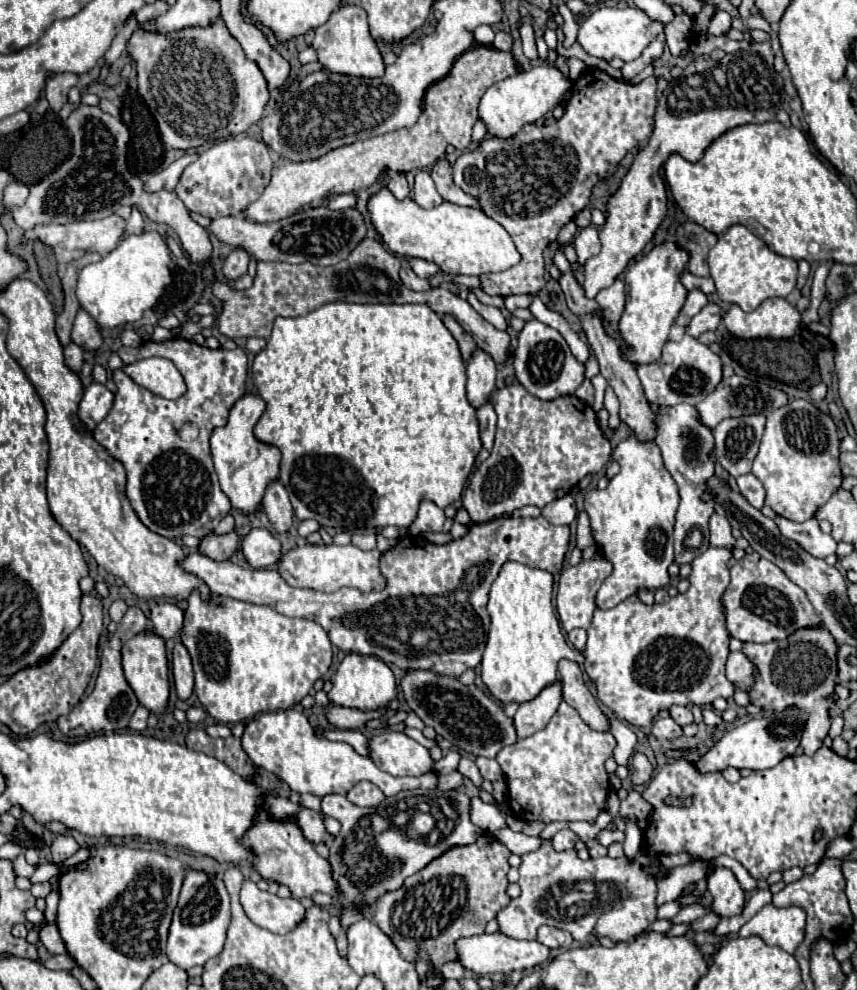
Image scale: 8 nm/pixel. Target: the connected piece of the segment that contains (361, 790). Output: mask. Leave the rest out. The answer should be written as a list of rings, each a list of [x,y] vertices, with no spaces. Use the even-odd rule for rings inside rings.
[[[359,782],[347,792],[347,800],[357,806],[379,806],[385,800],[385,794],[371,782]]]

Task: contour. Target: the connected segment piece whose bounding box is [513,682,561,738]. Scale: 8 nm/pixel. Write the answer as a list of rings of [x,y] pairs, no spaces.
[[[555,682],[547,688],[543,688],[543,692],[535,700],[521,704],[517,714],[513,716],[517,736],[527,738],[527,736],[543,730],[549,724],[551,716],[555,714],[559,702],[561,702],[561,684]]]

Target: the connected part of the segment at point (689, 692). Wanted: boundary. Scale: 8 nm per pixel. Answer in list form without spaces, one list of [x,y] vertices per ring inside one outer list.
[[[709,548],[707,552],[703,552],[701,556],[697,556],[691,564],[691,576],[689,576],[689,582],[691,582],[691,588],[685,592],[685,594],[677,594],[675,598],[669,598],[667,602],[663,604],[643,604],[637,596],[629,596],[627,600],[623,600],[621,604],[617,604],[615,608],[609,608],[609,610],[601,610],[597,608],[595,614],[593,614],[593,622],[587,630],[589,638],[587,638],[587,646],[585,646],[585,672],[589,674],[591,680],[595,680],[597,684],[597,698],[619,718],[619,720],[627,720],[629,724],[633,726],[649,726],[655,716],[661,712],[661,710],[667,710],[669,706],[673,704],[681,704],[681,706],[687,706],[687,704],[697,704],[697,706],[707,706],[711,704],[715,698],[723,696],[723,698],[731,698],[733,696],[733,686],[731,682],[725,678],[725,662],[727,662],[727,656],[729,656],[729,632],[723,624],[723,604],[721,604],[721,596],[723,592],[727,590],[727,584],[729,584],[729,570],[727,570],[727,560],[731,558],[731,550],[727,548]]]

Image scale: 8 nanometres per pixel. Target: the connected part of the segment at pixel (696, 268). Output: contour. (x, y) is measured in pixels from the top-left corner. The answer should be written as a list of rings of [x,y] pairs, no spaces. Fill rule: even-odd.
[[[685,222],[681,228],[677,228],[677,244],[685,248],[691,254],[687,270],[693,276],[709,276],[707,268],[707,254],[715,246],[717,236],[713,232],[707,232],[703,226],[695,222]]]

